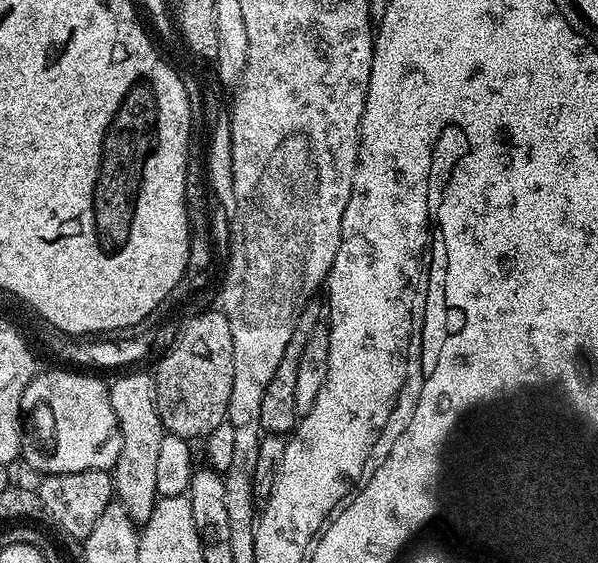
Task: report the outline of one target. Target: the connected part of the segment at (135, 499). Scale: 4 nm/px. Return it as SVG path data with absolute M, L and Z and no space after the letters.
M151 373L124 374L121 378L111 379L108 391L114 416L118 416L122 432L122 452L114 467L114 494L120 505L126 508L132 521L142 524L150 520L150 512L154 512L154 504L158 497L158 483L154 481L154 464L158 460L162 436L166 433L158 416L156 379Z

